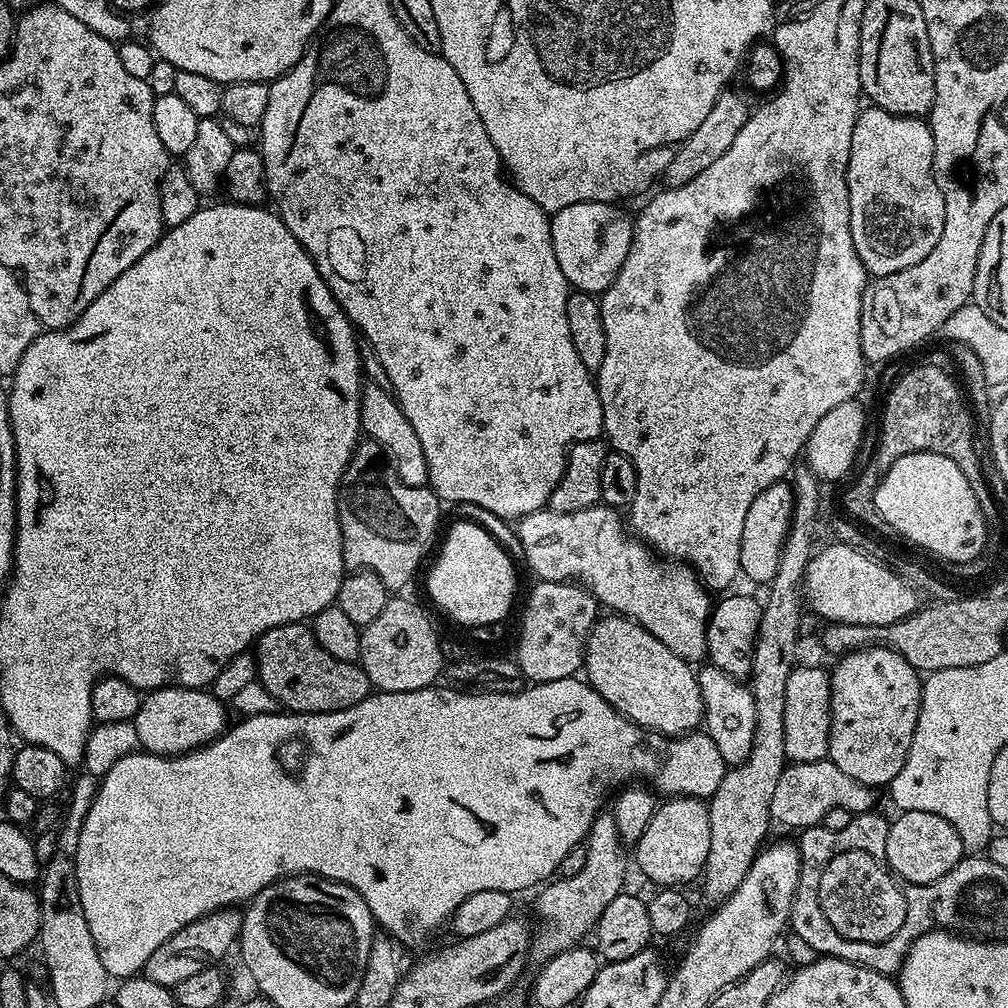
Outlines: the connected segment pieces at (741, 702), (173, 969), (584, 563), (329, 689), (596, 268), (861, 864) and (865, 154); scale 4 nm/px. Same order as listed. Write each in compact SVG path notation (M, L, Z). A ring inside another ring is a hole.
M711 662L705 663L696 672L696 681L704 703L703 731L708 733L714 746L718 746L718 754L722 754L725 765L735 766L750 758L756 722L756 703L752 697L751 687L743 679L718 670L718 666Z
M236 906L220 908L216 912L207 912L202 918L190 922L190 926L182 926L182 930L178 930L178 934L174 934L166 942L162 942L162 946L158 946L158 950L154 950L154 954L150 954L150 958L146 958L142 975L150 978L150 982L158 982L158 986L166 986L175 990L178 982L183 982L185 978L190 978L192 975L198 974L198 970L206 970L207 968L219 965L221 963L219 960L231 948L233 951L234 945L239 941L243 921L244 913Z
M597 506L577 512L541 510L521 516L515 528L536 578L567 580L587 588L603 607L608 607L605 609L635 620L662 646L693 666L707 657L708 617L714 607L709 589L696 575L696 569L683 562L657 564L657 553L630 535L617 509Z
M307 623L274 626L254 645L259 687L264 687L281 709L290 712L333 712L358 706L370 694L368 676L359 663L342 662L322 650Z
M578 202L551 217L554 254L575 291L603 294L614 282L618 270L622 270L622 262L626 262L630 250L634 220L620 208L623 207L616 204Z
M846 851L832 856L819 878L819 906L840 935L858 942L881 942L901 929L910 914L897 879L879 860L865 851Z
M875 106L865 107L860 115L857 116L854 122L854 134L850 138L850 162L848 163L850 234L854 238L854 250L858 250L858 258L863 262L865 270L873 277L894 274L898 270L906 270L910 266L922 262L922 258L926 258L926 254L930 254L930 250L934 250L938 238L942 238L942 226L946 218L946 206L942 198L942 190L938 190L938 186L936 185L938 177L936 173L932 171L933 166L934 138L932 137L931 128L928 127L923 119L915 116L895 116Z

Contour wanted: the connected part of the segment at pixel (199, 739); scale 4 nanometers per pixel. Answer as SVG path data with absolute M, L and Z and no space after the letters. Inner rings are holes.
M154 688L141 699L134 721L140 748L156 756L178 756L203 748L229 727L225 701L203 688Z

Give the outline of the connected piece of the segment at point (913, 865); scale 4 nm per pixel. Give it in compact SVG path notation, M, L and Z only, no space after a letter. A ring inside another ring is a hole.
M903 811L897 816L897 820L893 819L889 826L883 859L901 881L932 884L935 880L942 879L965 855L958 831L946 818L932 813Z

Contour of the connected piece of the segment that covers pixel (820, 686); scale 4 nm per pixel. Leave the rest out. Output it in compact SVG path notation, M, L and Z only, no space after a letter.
M820 668L792 669L786 678L786 746L784 755L791 763L828 759L830 722L832 721L832 677Z

